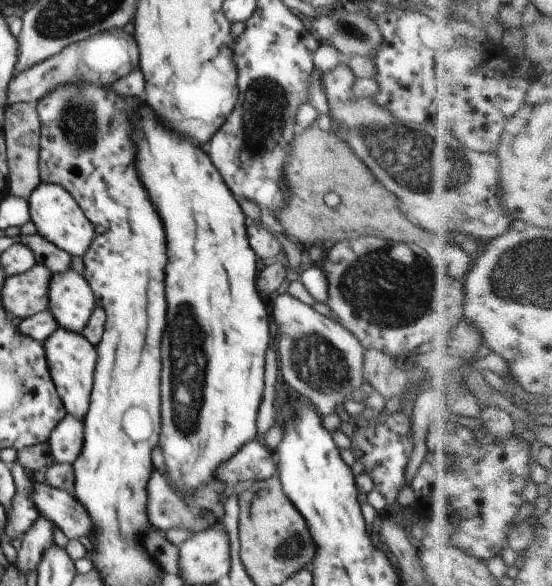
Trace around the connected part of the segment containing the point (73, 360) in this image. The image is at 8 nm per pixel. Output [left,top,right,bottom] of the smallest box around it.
[43,327,96,420]

